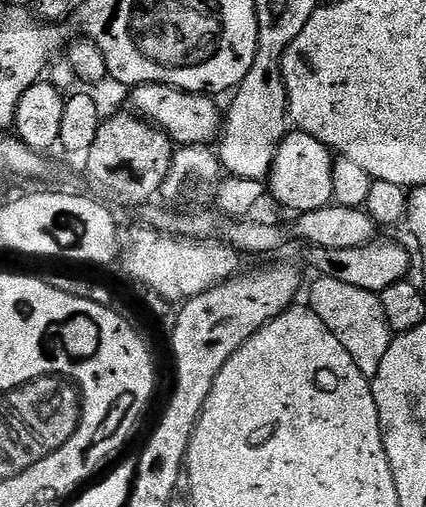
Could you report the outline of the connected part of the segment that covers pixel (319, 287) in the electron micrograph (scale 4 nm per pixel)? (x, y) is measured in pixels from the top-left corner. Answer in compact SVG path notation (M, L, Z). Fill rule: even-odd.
M320 275L311 286L309 294L310 309L319 317L322 327L328 329L342 343L347 354L354 359L355 366L364 377L373 379L379 372L380 363L387 354L387 347L393 337L380 295L376 292L362 290L347 282L336 281Z

